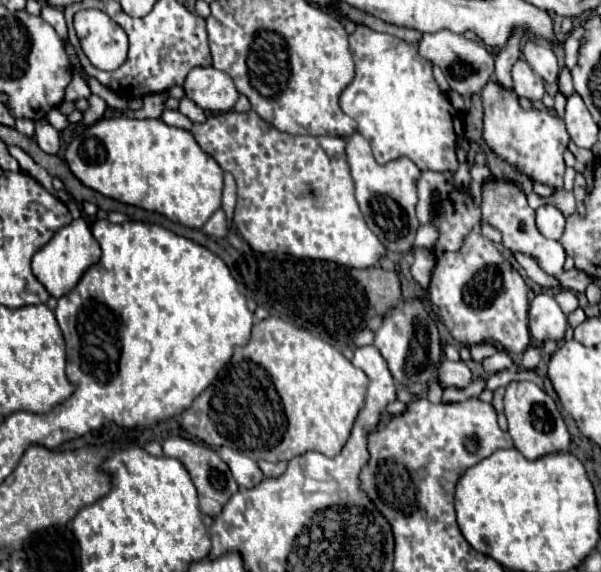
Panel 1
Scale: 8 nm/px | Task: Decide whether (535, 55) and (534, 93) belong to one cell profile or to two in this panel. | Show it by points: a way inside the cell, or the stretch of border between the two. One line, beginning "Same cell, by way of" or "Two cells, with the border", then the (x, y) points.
Two cells, with the border (521, 58), (524, 58), (529, 63), (529, 66), (531, 66), (533, 72), (535, 72), (535, 74), (538, 74), (544, 80), (545, 85)

